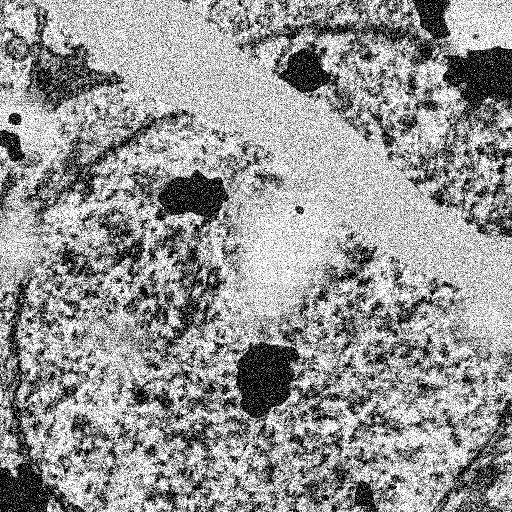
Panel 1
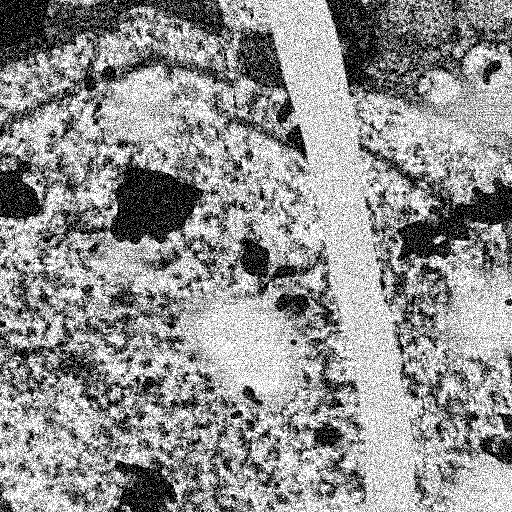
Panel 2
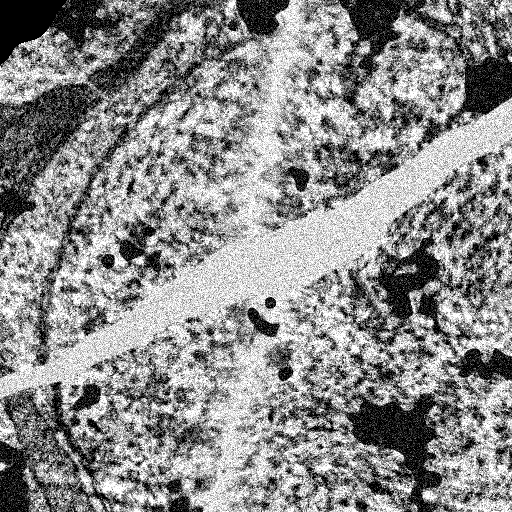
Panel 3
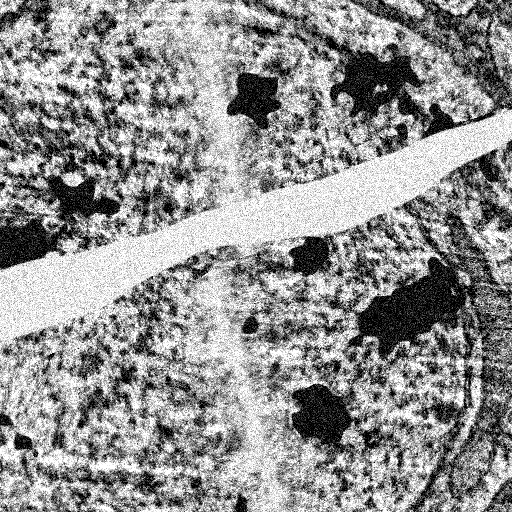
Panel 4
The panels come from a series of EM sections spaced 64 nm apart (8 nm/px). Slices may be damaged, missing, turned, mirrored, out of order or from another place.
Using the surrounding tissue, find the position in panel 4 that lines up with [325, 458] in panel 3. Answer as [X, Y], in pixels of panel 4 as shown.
[300, 477]

